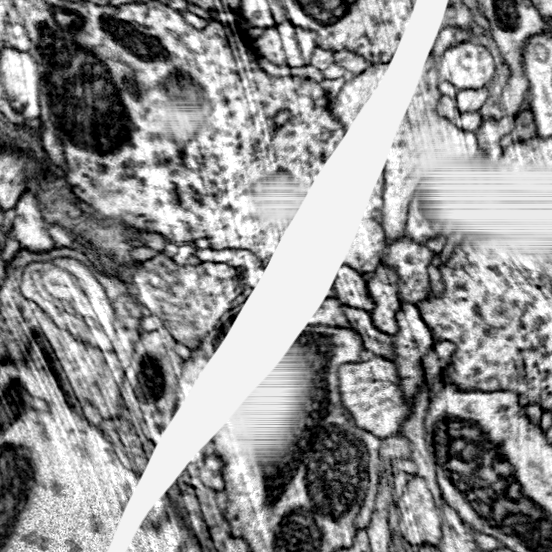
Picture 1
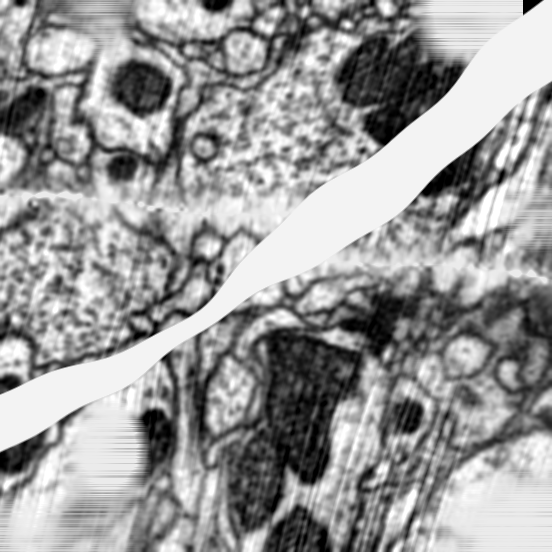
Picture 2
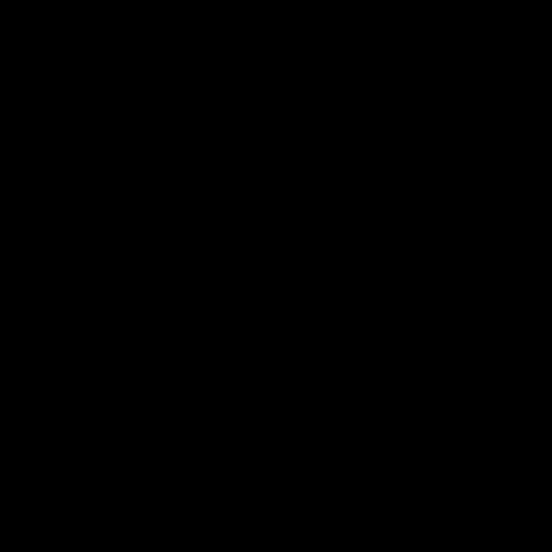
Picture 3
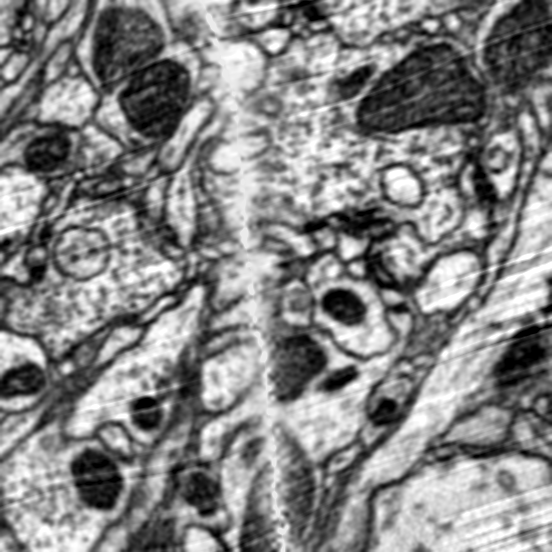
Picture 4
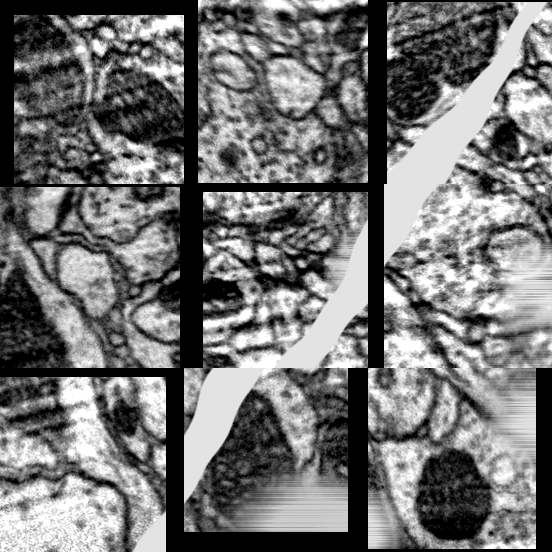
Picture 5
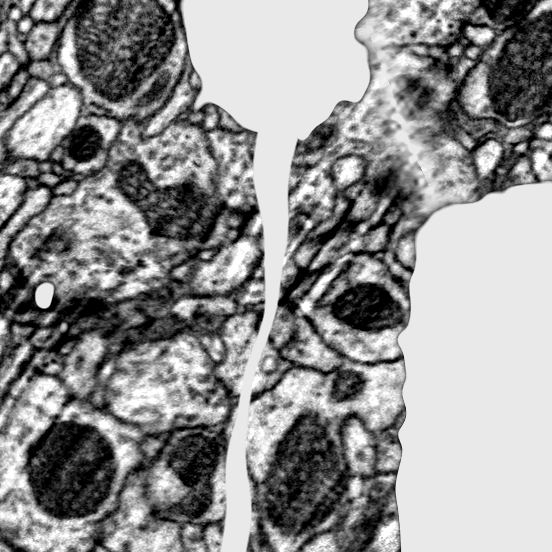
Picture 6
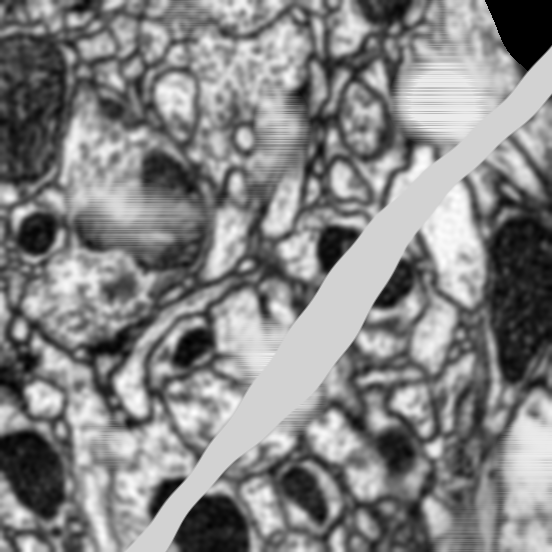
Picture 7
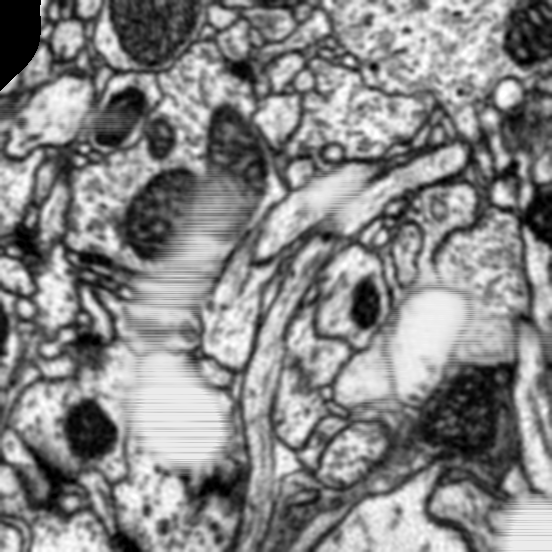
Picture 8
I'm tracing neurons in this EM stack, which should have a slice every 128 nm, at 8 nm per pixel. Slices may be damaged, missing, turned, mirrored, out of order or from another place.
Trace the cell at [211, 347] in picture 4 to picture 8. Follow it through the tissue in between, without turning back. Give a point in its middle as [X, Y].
[208, 369]

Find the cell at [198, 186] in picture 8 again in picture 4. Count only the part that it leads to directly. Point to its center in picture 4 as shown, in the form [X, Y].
[61, 312]

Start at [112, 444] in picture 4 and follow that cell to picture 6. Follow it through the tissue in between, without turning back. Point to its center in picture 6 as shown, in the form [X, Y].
[79, 376]

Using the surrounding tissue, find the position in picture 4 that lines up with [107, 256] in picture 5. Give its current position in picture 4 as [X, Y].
[438, 257]

